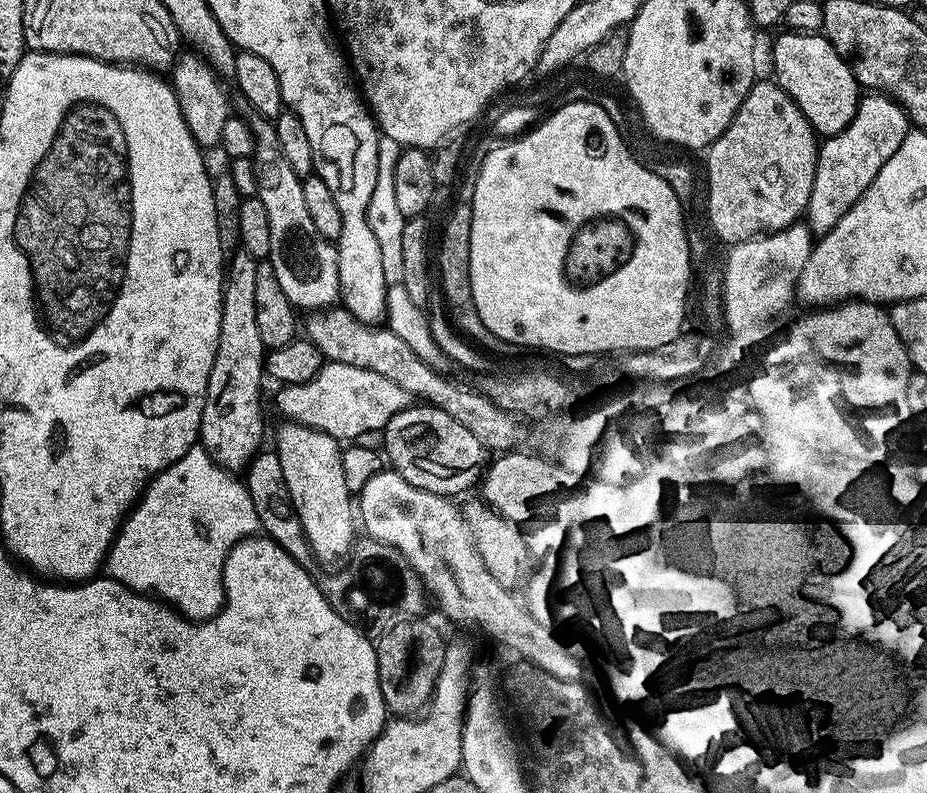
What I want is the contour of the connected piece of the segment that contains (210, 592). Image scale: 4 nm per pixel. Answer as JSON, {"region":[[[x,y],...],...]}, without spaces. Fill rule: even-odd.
{"region":[[[199,446],[182,454],[182,458],[175,460],[169,468],[157,472],[147,481],[142,495],[119,525],[106,555],[107,575],[133,592],[158,594],[163,603],[193,622],[215,615],[223,603],[224,555],[237,540],[249,535],[258,521],[258,509],[251,491],[232,476],[235,475],[219,468]]]}

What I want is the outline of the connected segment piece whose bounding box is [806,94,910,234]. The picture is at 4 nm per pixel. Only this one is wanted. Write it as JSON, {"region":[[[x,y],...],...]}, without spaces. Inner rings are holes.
{"region":[[[868,94],[856,107],[854,118],[839,132],[827,137],[816,153],[814,186],[806,209],[806,223],[813,233],[829,232],[842,214],[870,186],[878,170],[902,146],[910,131],[910,121],[903,108],[883,94]]]}

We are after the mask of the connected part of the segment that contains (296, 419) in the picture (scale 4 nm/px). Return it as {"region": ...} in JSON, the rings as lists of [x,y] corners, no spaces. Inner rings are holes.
{"region":[[[342,362],[321,363],[318,372],[306,382],[286,384],[279,391],[276,408],[284,415],[285,421],[325,432],[339,442],[355,441],[366,430],[383,429],[393,414],[409,407],[414,400],[406,390],[394,386],[390,378]]]}

